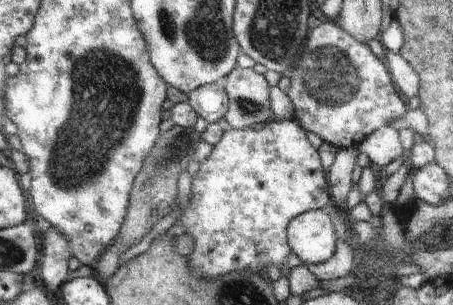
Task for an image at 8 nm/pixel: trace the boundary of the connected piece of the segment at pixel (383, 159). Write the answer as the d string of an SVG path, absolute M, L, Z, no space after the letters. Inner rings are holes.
M390 126L373 131L356 146L356 149L358 153L366 155L369 164L376 171L395 161L403 153L398 133Z

